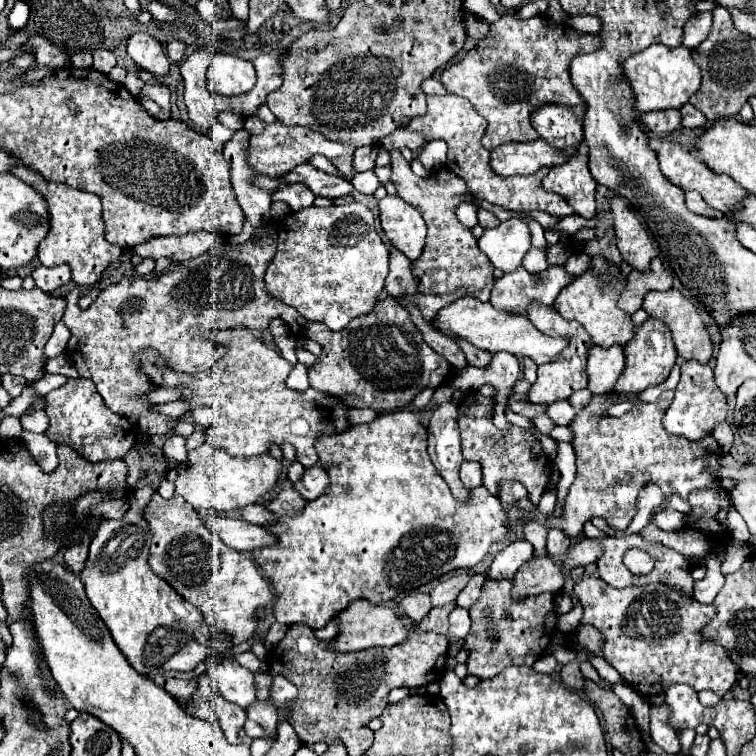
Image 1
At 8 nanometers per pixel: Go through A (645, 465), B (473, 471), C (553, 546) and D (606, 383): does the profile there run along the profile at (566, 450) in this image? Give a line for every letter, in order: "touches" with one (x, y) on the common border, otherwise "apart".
A: touches (574, 477)
B: apart
C: apart
D: apart

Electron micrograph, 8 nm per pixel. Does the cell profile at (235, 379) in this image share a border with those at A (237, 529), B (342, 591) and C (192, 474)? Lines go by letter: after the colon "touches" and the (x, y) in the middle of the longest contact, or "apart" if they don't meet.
A: apart
B: touches (321, 436)
C: touches (235, 455)

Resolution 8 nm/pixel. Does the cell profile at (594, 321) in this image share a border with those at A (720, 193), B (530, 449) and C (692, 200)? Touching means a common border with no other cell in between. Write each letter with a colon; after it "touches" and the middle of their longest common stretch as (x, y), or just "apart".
A: apart
B: apart
C: apart

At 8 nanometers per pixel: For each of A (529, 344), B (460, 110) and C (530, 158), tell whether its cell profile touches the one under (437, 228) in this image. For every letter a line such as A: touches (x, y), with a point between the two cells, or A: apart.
A: touches (475, 298)
B: touches (459, 177)
C: apart

